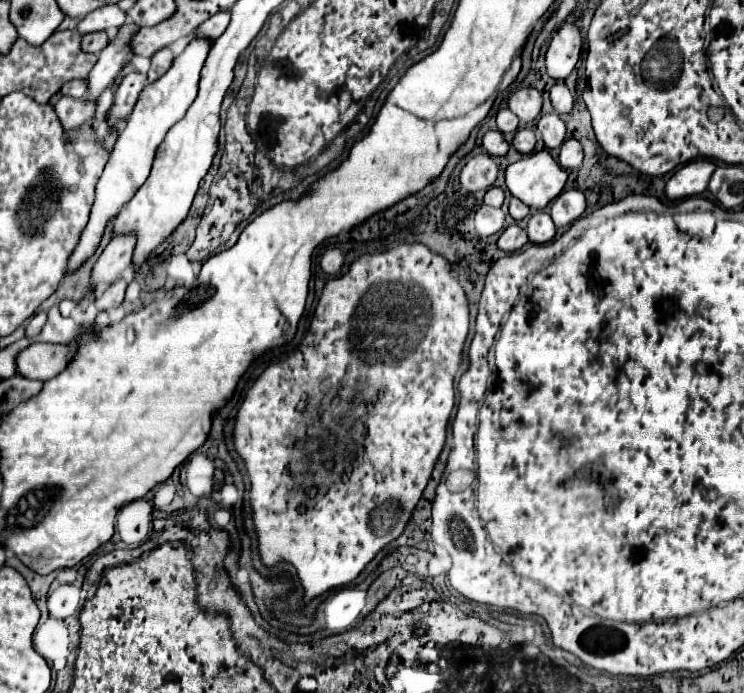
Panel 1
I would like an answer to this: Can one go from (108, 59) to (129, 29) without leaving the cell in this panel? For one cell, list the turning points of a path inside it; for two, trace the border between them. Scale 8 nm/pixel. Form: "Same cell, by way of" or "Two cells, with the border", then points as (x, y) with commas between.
Same cell, by way of (119, 45)

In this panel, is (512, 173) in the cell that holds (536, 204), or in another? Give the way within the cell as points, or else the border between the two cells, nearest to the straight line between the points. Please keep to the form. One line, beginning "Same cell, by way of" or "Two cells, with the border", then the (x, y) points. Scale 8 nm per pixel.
Same cell, by way of (531, 194)

